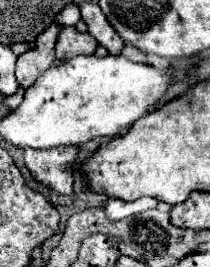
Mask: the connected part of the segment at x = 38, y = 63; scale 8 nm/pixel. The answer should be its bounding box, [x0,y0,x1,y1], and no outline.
[16,23,62,89]

